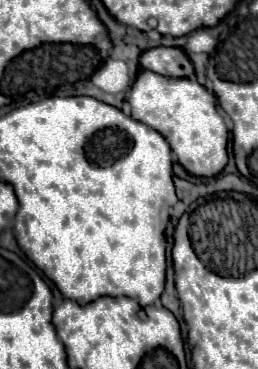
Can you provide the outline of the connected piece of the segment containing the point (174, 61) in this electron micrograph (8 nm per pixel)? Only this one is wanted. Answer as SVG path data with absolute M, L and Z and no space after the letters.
M150 48L140 56L140 66L144 70L172 76L172 78L192 78L194 68L180 48Z

